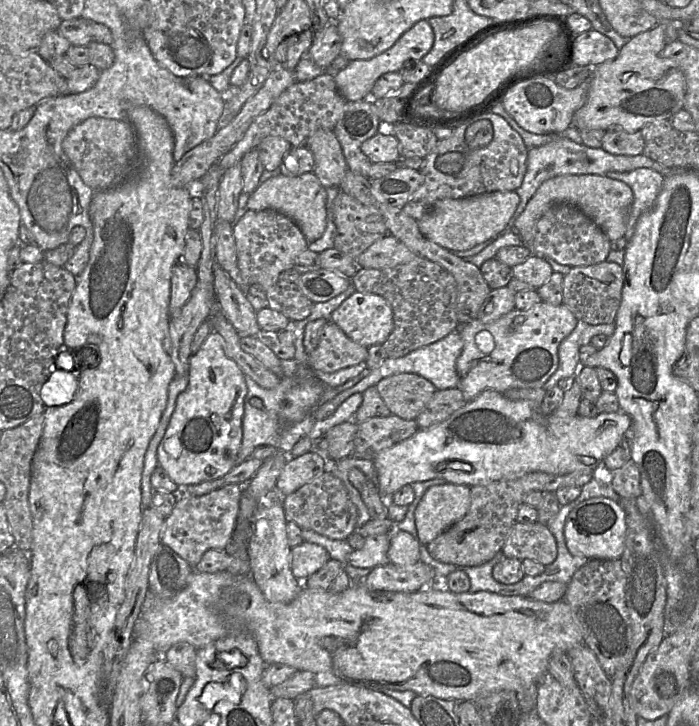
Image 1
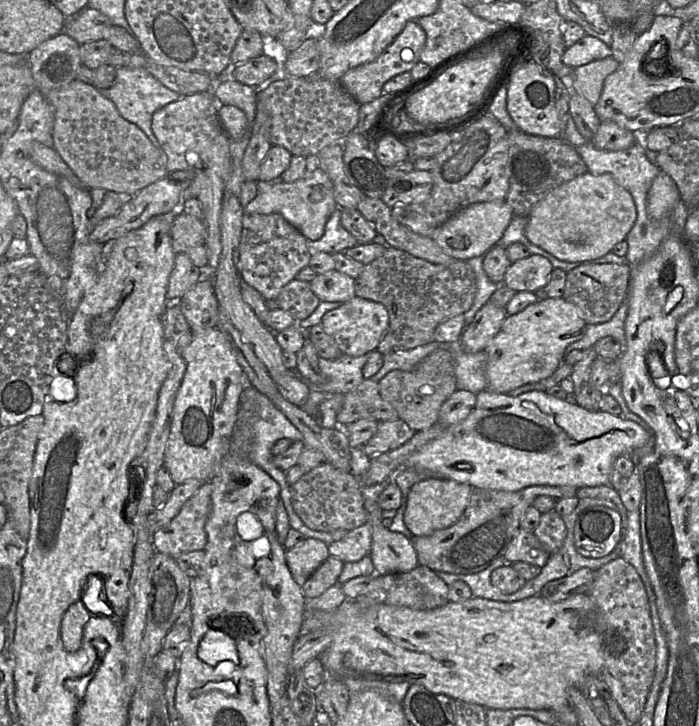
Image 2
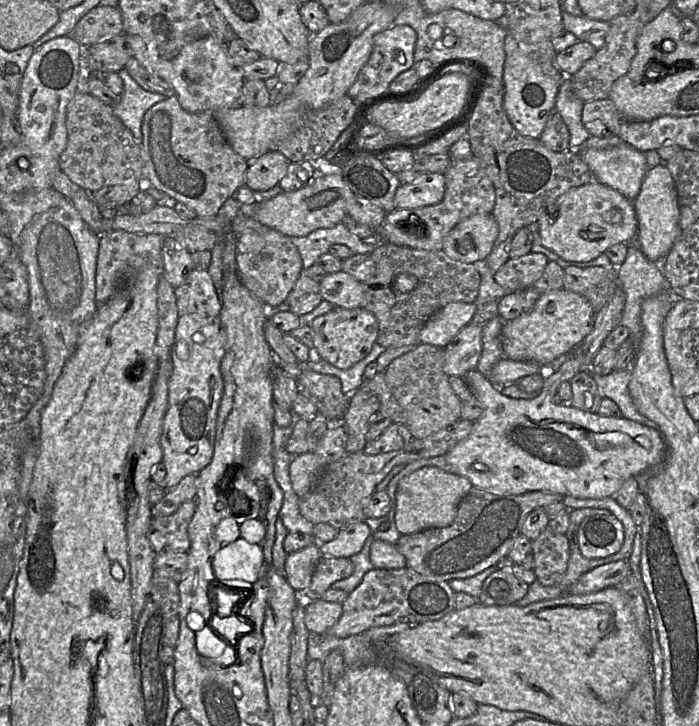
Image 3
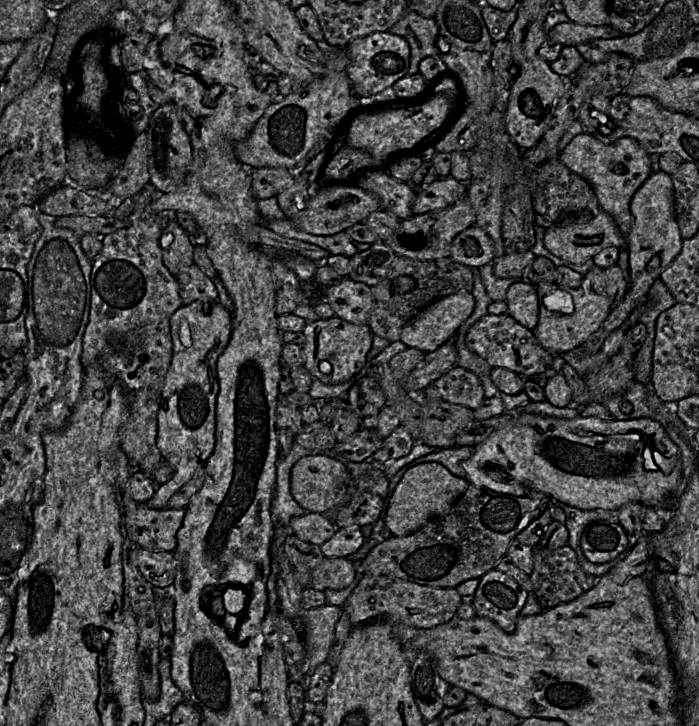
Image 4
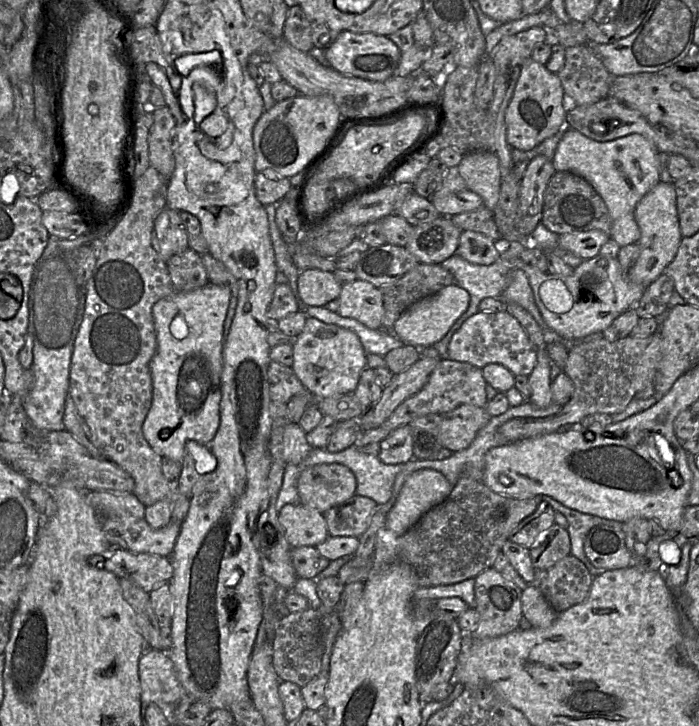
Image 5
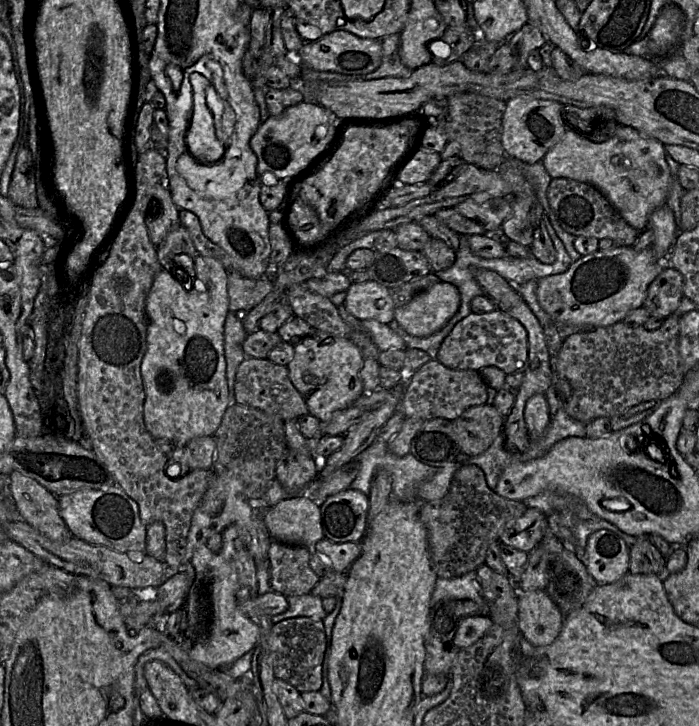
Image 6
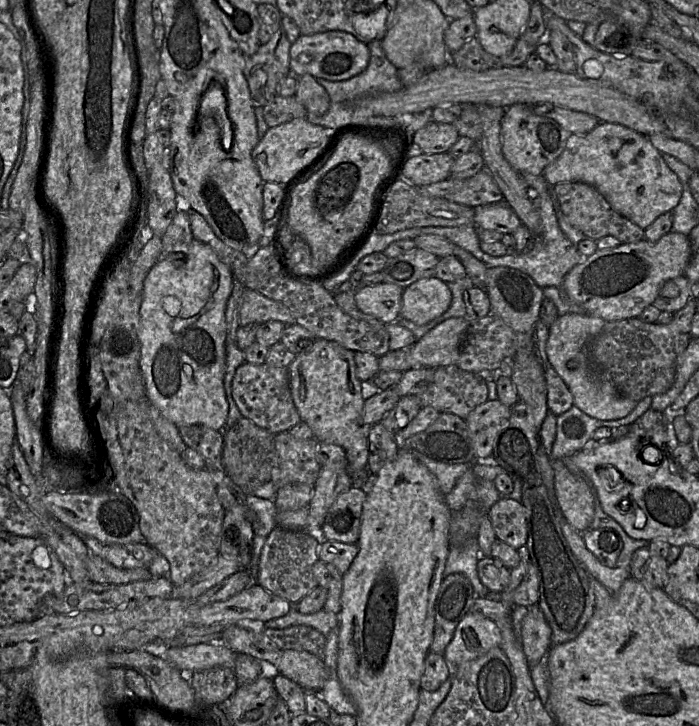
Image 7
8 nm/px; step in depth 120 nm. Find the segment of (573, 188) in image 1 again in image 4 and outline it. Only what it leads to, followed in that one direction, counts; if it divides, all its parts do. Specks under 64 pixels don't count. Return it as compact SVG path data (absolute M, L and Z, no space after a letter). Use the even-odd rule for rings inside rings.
M585 210L570 222L547 228L543 242L554 256L573 264L582 264L592 259L604 248L622 248L626 245L626 239L620 234L613 218L603 210L594 217L589 210Z

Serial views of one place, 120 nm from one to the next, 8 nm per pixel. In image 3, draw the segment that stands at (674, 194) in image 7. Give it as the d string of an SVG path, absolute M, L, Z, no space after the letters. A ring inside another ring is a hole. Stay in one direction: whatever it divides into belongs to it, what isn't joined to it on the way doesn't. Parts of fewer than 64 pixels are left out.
M621 143L610 149L582 149L579 156L588 166L594 181L606 185L618 192L630 201L637 197L642 181L648 171L645 154L635 148Z

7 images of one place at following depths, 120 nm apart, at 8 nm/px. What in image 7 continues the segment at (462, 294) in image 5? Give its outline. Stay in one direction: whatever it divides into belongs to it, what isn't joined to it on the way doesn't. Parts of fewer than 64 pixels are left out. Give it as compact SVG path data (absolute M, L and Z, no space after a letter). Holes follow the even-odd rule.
M436 277L422 278L404 288L399 318L424 325L441 316L451 304L451 291Z

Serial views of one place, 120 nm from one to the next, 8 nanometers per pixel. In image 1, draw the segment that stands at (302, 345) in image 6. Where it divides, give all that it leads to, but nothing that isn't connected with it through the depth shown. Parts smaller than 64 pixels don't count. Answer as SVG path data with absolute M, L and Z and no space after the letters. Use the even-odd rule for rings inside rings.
M358 291L332 312L329 321L367 348L382 345L393 330L393 312L388 302L379 295Z

